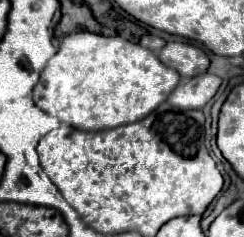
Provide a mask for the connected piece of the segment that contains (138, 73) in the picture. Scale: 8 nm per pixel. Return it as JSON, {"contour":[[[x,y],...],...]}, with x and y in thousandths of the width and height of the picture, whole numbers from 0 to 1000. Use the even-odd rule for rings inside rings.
{"contour":[[[316,131],[258,165],[242,215],[209,241],[209,257],[176,291],[168,333],[135,376],[135,426],[184,477],[225,485],[242,511],[275,527],[357,553],[406,553],[586,502],[602,477],[619,477],[619,460],[643,460],[693,409],[693,392],[734,359],[734,333],[742,333],[734,308],[668,274],[619,207],[537,181],[488,148],[430,156],[365,131]]]}

